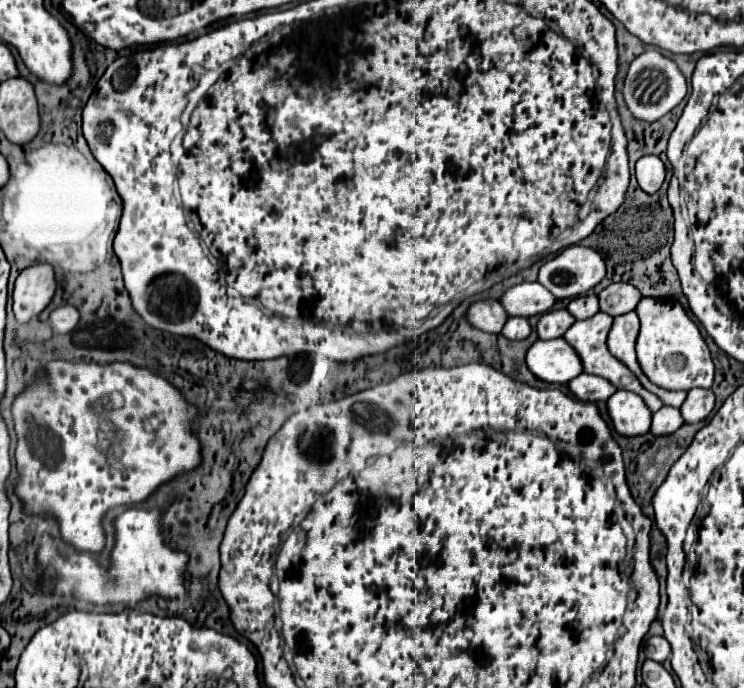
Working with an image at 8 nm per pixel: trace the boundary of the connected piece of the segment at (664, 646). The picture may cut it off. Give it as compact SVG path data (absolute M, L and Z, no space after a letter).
M649 637L649 639L645 641L645 649L643 649L643 651L645 651L647 659L659 661L659 663L663 663L663 661L669 657L669 653L671 653L669 643L667 643L665 637Z

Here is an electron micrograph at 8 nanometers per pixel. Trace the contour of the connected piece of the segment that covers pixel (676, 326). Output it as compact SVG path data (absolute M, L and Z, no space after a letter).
M643 297L641 303L637 303L635 313L641 321L641 329L635 343L637 361L641 365L641 371L649 377L649 381L669 391L689 391L693 387L711 389L715 373L711 353L699 333L699 327L687 317L681 303L675 299L663 301Z

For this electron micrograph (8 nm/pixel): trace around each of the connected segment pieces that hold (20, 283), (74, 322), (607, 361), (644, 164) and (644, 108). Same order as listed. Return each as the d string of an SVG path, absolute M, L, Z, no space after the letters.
M33 265L19 273L13 289L13 313L19 325L35 319L55 293L55 275L51 265Z
M65 305L65 307L57 307L51 315L49 315L49 323L51 323L51 329L55 333L61 335L68 334L70 331L74 331L77 328L79 322L79 311L71 305Z
M599 311L597 315L589 317L589 319L585 319L585 321L575 321L573 327L569 327L569 331L565 331L563 339L565 339L567 343L571 343L571 347L573 347L573 349L577 351L577 355L581 357L581 365L583 365L583 371L585 371L585 373L597 375L597 377L605 377L605 379L607 379L609 383L613 383L617 389L625 389L625 391L633 391L633 393L641 395L643 401L645 401L645 405L647 405L653 413L659 411L659 409L663 407L663 403L661 403L653 393L649 393L649 391L637 381L637 377L635 377L621 361L617 361L617 359L609 353L605 339L607 339L607 331L609 331L611 323L613 323L613 317Z
M645 155L637 161L637 181L645 193L655 193L665 181L665 165L657 155Z
M645 51L629 65L621 93L623 93L625 107L635 119L653 123L681 103L681 99L687 93L687 85L685 85L685 77L681 75L681 71L671 59L663 57L659 51Z

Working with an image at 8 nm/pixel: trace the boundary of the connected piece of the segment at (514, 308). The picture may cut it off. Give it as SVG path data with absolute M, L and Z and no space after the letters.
M523 281L505 289L499 303L505 307L509 315L531 317L549 311L551 305L555 303L555 297L541 283Z

